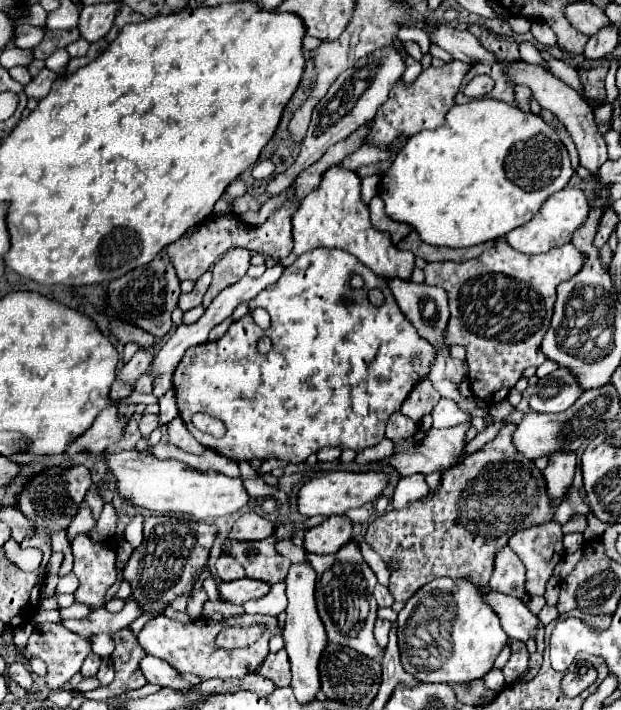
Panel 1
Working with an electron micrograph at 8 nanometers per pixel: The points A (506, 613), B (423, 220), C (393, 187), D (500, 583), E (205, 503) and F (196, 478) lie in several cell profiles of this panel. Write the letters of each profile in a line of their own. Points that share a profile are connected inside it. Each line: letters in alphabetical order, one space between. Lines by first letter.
A
B C
D
E F

